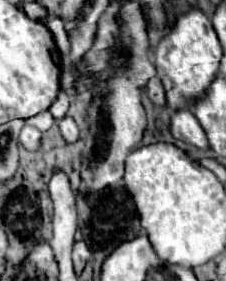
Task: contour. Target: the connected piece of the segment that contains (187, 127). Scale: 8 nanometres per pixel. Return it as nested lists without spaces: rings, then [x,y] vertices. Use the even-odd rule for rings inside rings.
[[[190,110],[174,112],[170,118],[170,130],[172,130],[174,138],[178,138],[186,144],[192,144],[200,150],[208,150],[208,138],[204,134],[204,128],[200,126],[198,118]]]

